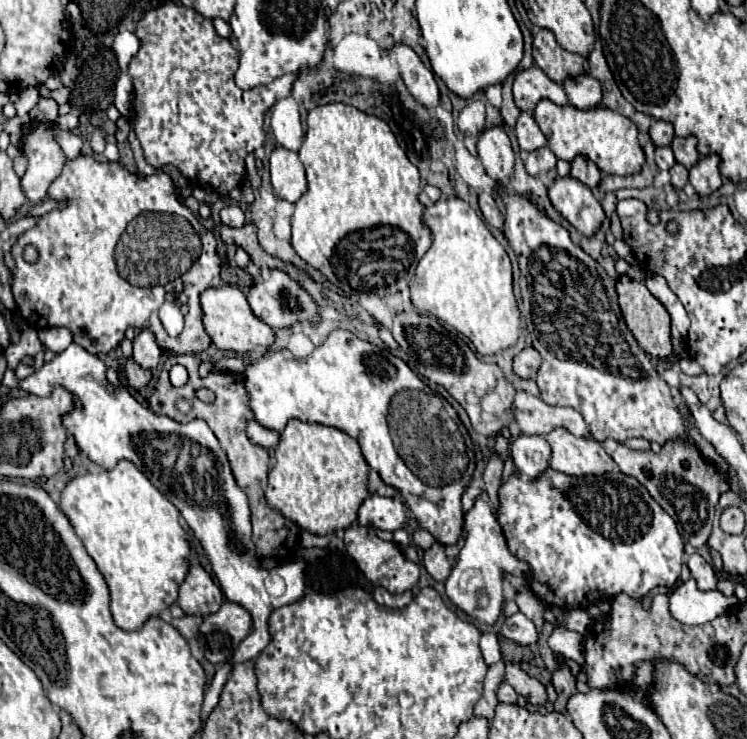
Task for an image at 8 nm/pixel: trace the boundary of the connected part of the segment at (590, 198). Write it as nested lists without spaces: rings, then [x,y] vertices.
[[[570,176],[558,178],[548,188],[548,196],[562,218],[566,218],[586,238],[592,238],[606,218],[592,190]]]

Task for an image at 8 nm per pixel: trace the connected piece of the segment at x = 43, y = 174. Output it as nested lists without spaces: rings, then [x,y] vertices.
[[[34,122],[22,136],[22,152],[28,158],[26,174],[20,178],[22,192],[30,202],[42,202],[48,186],[62,174],[66,156],[54,138],[50,122]]]

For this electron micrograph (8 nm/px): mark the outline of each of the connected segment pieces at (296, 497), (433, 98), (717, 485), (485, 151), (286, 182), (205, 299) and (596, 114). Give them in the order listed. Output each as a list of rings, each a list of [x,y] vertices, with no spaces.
[[[290,420],[280,434],[276,448],[276,466],[270,470],[266,500],[290,522],[310,534],[332,534],[346,530],[358,518],[358,508],[368,496],[368,464],[360,446],[346,432],[324,426]]]
[[[394,46],[392,50],[388,50],[388,56],[394,58],[400,66],[400,74],[404,78],[406,88],[412,92],[412,96],[426,108],[436,108],[438,100],[440,100],[440,92],[438,92],[438,84],[436,78],[432,74],[432,70],[428,70],[422,60],[418,58],[418,54],[408,48],[408,46]]]
[[[670,438],[670,442],[662,444],[658,454],[652,450],[632,450],[618,440],[606,440],[602,446],[606,446],[606,452],[618,464],[622,474],[630,474],[646,486],[650,496],[674,518],[686,542],[694,548],[702,548],[708,542],[718,498],[730,490],[730,484],[712,462],[702,458],[694,444],[684,438]]]
[[[500,126],[488,128],[480,134],[478,156],[492,180],[496,180],[498,184],[508,184],[514,172],[514,152],[506,132]]]
[[[280,146],[274,148],[274,152],[270,154],[270,184],[280,200],[298,202],[308,186],[298,152]]]
[[[222,284],[218,288],[208,288],[206,292],[202,292],[202,310],[204,310],[204,326],[212,342],[220,350],[232,350],[238,354],[246,352],[262,354],[274,344],[274,330],[254,316],[250,304],[246,302],[244,292],[236,286]]]
[[[540,100],[534,108],[534,120],[548,138],[548,148],[556,154],[556,158],[572,162],[576,156],[586,156],[604,174],[618,176],[638,174],[646,162],[638,144],[636,124],[610,108],[598,106],[592,110],[578,110],[574,106],[558,106],[550,100]]]

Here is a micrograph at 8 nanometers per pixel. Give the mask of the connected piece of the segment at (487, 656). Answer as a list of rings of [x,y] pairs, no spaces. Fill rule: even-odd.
[[[482,634],[480,648],[484,654],[484,660],[488,664],[494,664],[500,660],[500,646],[498,646],[498,634]]]

